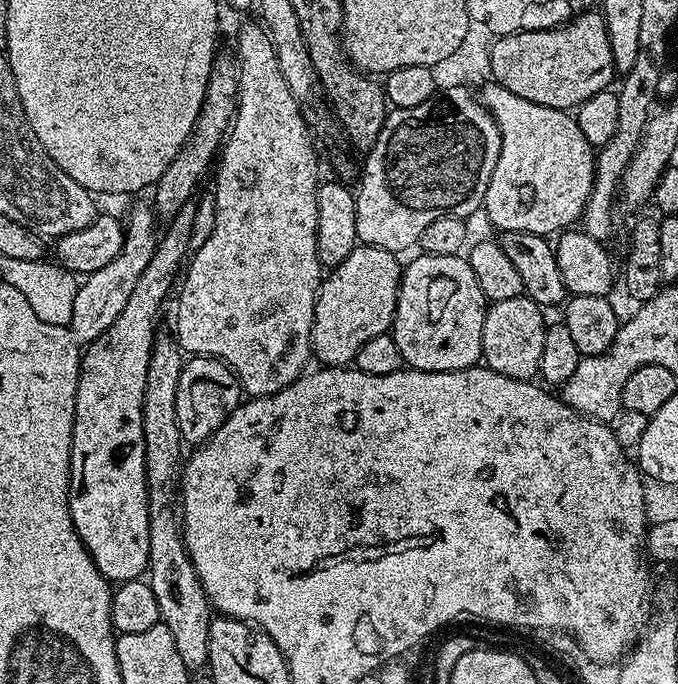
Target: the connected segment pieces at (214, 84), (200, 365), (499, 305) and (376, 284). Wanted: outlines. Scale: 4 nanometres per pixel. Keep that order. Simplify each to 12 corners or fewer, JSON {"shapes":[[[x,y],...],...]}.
{"shapes":[[[213,60],[191,134],[153,185],[159,221],[193,197],[230,130],[239,73]],[[189,355],[177,388],[178,430],[199,446],[242,403],[222,360]],[[526,294],[491,301],[483,363],[531,381],[542,362],[545,309]],[[360,244],[321,279],[312,351],[348,366],[396,317],[397,253]]]}

